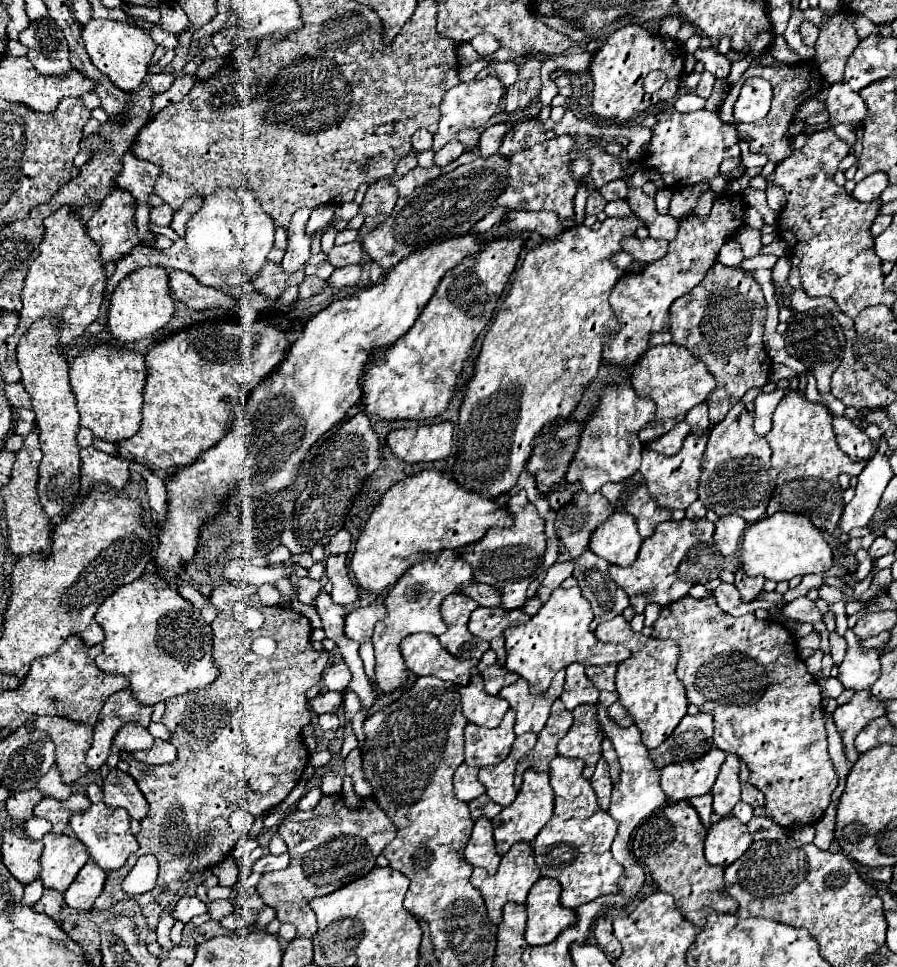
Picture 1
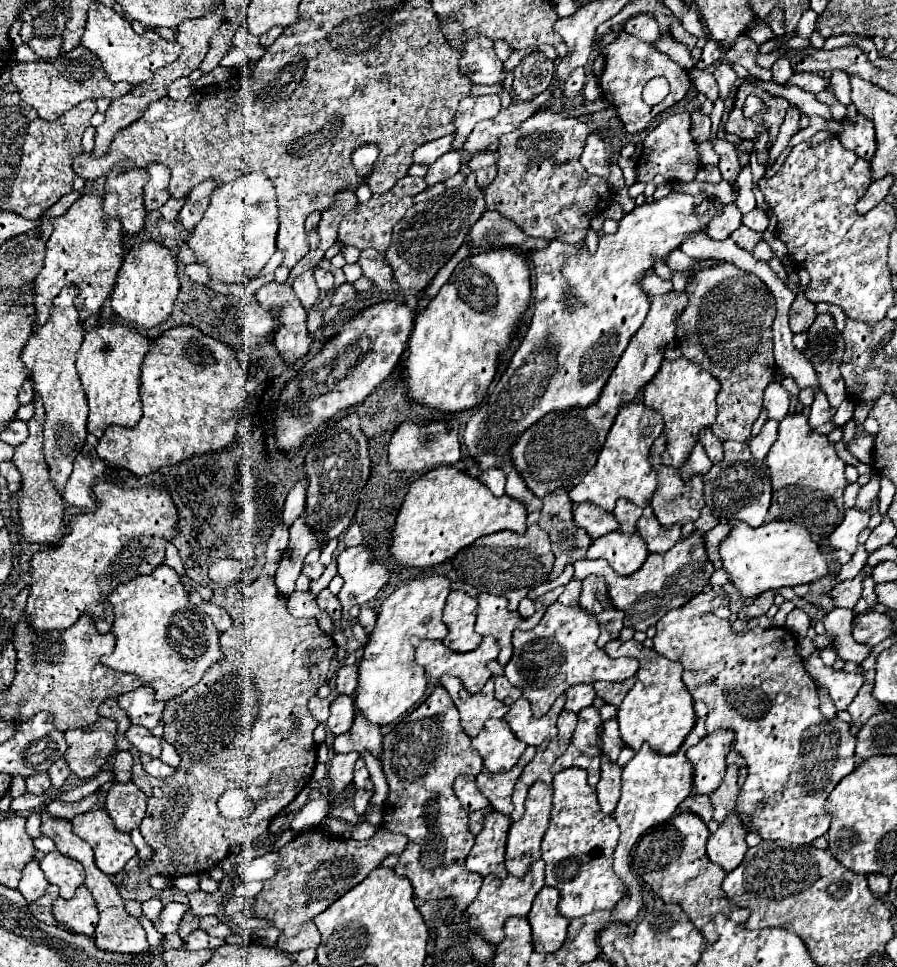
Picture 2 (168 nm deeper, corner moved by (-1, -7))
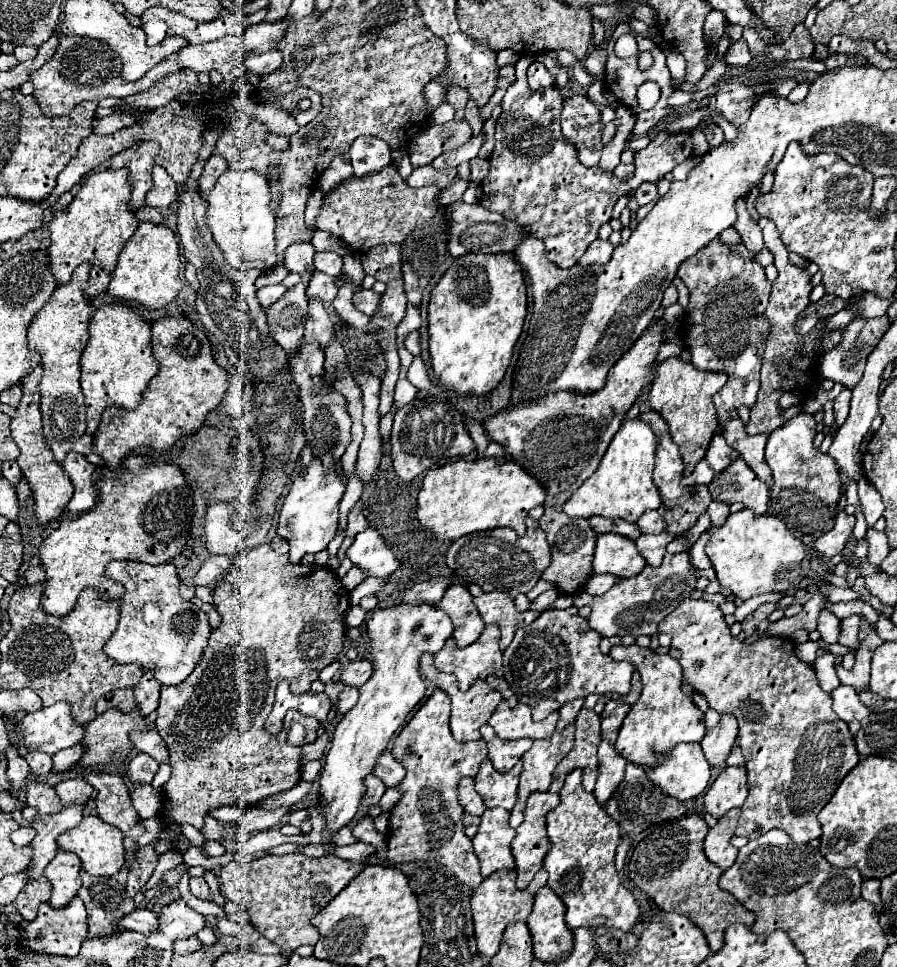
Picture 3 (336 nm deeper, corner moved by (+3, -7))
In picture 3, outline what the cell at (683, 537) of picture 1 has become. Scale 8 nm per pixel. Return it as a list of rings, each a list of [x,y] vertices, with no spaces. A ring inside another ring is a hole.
[[[688,552],[680,554],[666,554],[666,560],[662,566],[652,568],[646,566],[638,576],[618,580],[612,590],[608,590],[604,596],[593,596],[582,591],[573,596],[573,605],[577,608],[591,605],[592,614],[588,618],[588,624],[592,630],[596,630],[600,636],[642,636],[642,634],[656,634],[658,624],[676,610],[676,606],[688,598],[694,590],[694,568],[690,564]]]

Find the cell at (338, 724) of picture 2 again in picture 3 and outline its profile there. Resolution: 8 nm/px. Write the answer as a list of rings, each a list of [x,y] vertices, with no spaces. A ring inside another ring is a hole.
[[[346,686],[340,694],[340,702],[338,702],[338,712],[346,714],[354,704],[358,702],[358,688],[354,686]]]

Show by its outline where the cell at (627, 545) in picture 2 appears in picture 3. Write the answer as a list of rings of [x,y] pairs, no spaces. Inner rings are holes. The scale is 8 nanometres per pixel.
[[[602,534],[596,542],[594,572],[612,574],[616,578],[632,578],[642,572],[646,560],[636,550],[632,540],[614,534]]]

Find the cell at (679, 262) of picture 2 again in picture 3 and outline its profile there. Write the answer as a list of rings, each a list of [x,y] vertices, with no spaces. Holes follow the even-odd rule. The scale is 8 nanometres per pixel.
[[[714,240],[706,252],[692,256],[678,270],[678,278],[690,290],[690,310],[684,316],[686,348],[692,352],[692,364],[698,370],[726,372],[726,386],[714,394],[718,422],[726,424],[728,412],[748,406],[752,408],[760,390],[760,366],[766,346],[766,304],[770,298],[770,282],[764,268],[756,260],[746,260],[730,252],[726,244]]]

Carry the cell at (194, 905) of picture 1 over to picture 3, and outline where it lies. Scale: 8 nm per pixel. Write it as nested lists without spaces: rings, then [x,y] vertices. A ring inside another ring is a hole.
[[[138,908],[134,912],[130,912],[128,916],[124,916],[120,922],[118,922],[118,928],[126,928],[126,930],[134,930],[134,932],[154,932],[156,928],[156,920],[158,920],[158,914],[154,910],[148,910],[148,908]]]

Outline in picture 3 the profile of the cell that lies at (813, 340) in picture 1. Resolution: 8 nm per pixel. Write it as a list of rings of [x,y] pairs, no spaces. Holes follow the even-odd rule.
[[[844,390],[836,400],[834,400],[834,422],[836,422],[836,428],[840,428],[844,422],[846,422],[846,416],[850,412],[850,398],[852,398],[852,392],[850,390]]]

